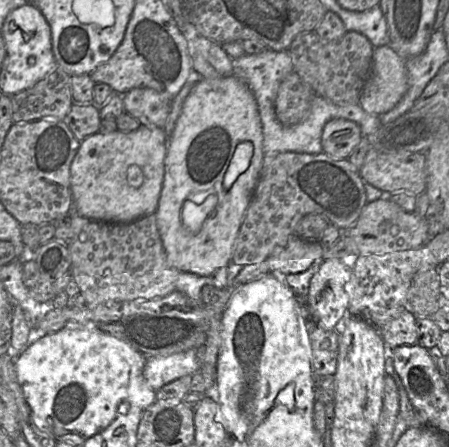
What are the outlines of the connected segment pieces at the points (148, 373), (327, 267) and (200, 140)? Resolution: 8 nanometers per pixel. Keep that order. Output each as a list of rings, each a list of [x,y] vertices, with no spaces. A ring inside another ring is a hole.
[[[198,349],[146,358],[143,375],[148,385],[156,392],[181,377],[192,376],[200,368]]]
[[[339,259],[323,260],[311,279],[306,303],[324,329],[335,330],[348,314],[352,265]]]
[[[236,75],[229,77],[206,79],[198,78],[189,95],[186,97],[175,128],[168,139],[168,149],[165,157],[165,172],[162,190],[156,209],[157,228],[165,249],[169,264],[179,272],[192,273],[198,276],[213,276],[217,270],[228,267],[231,263],[236,239],[249,206],[262,170],[263,130],[255,97],[247,84]]]

